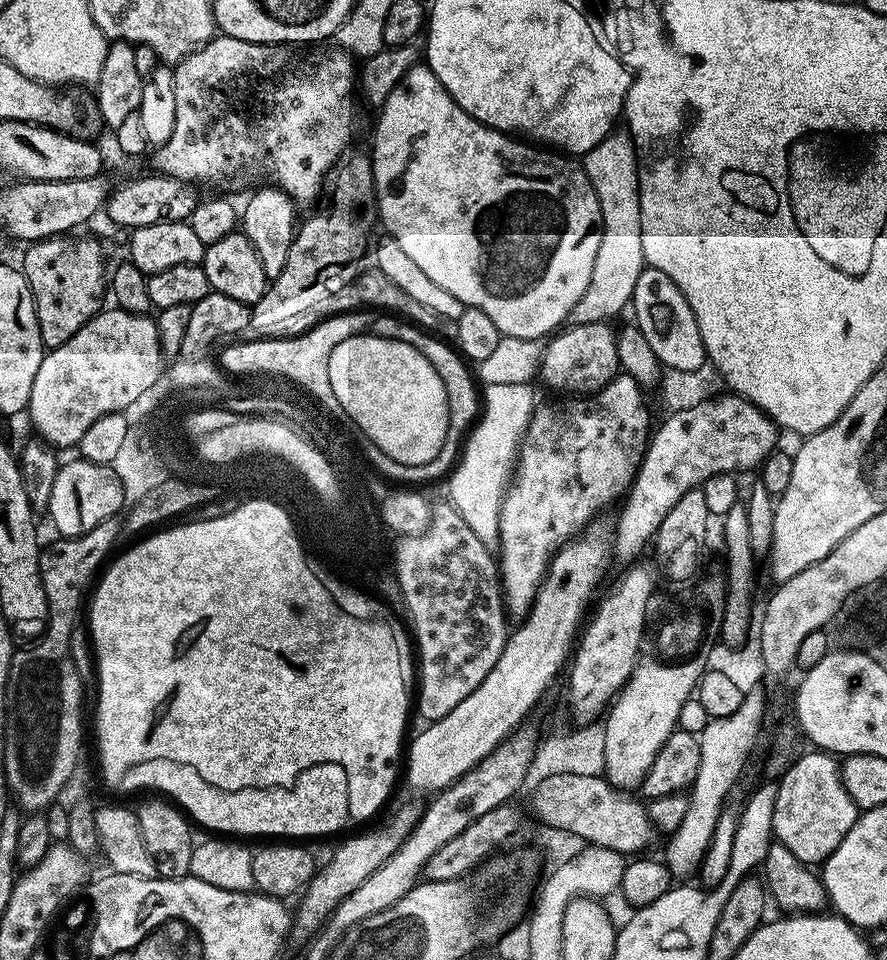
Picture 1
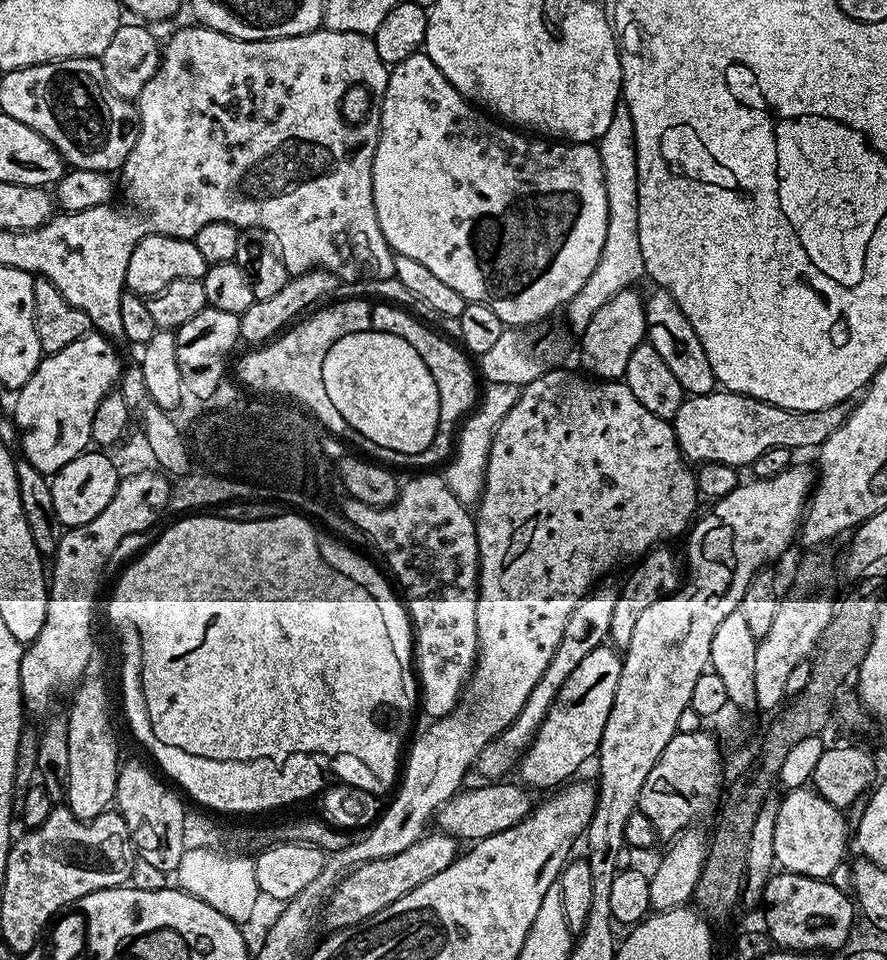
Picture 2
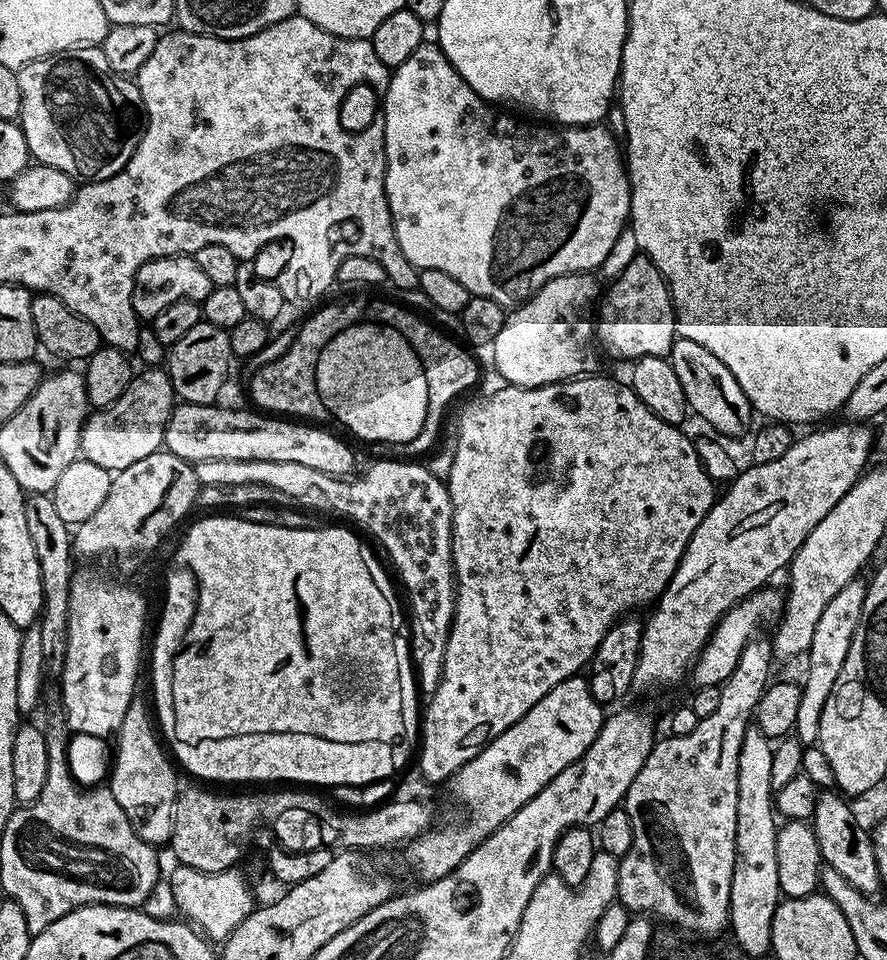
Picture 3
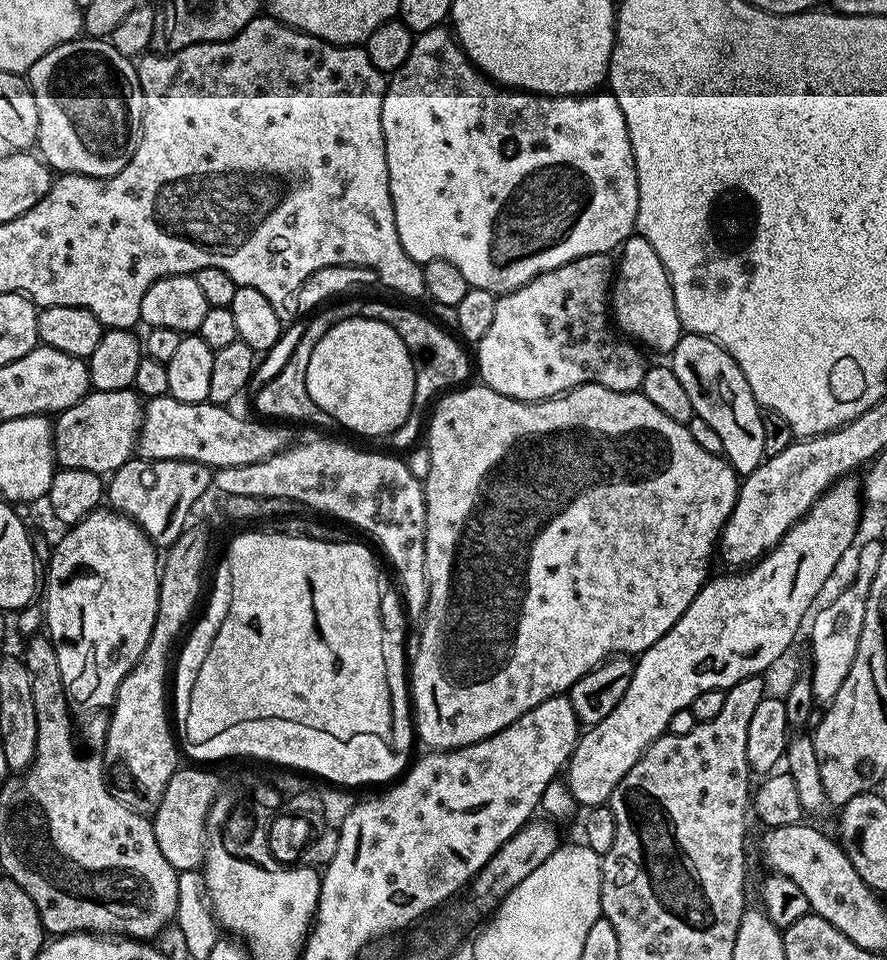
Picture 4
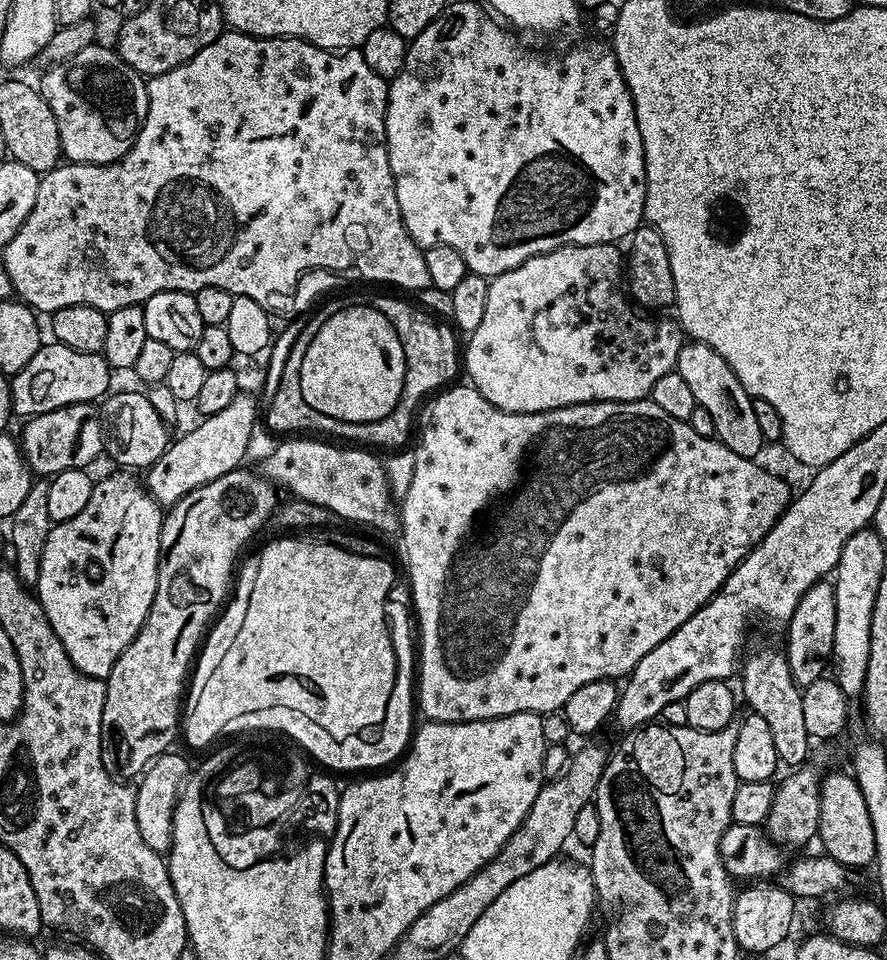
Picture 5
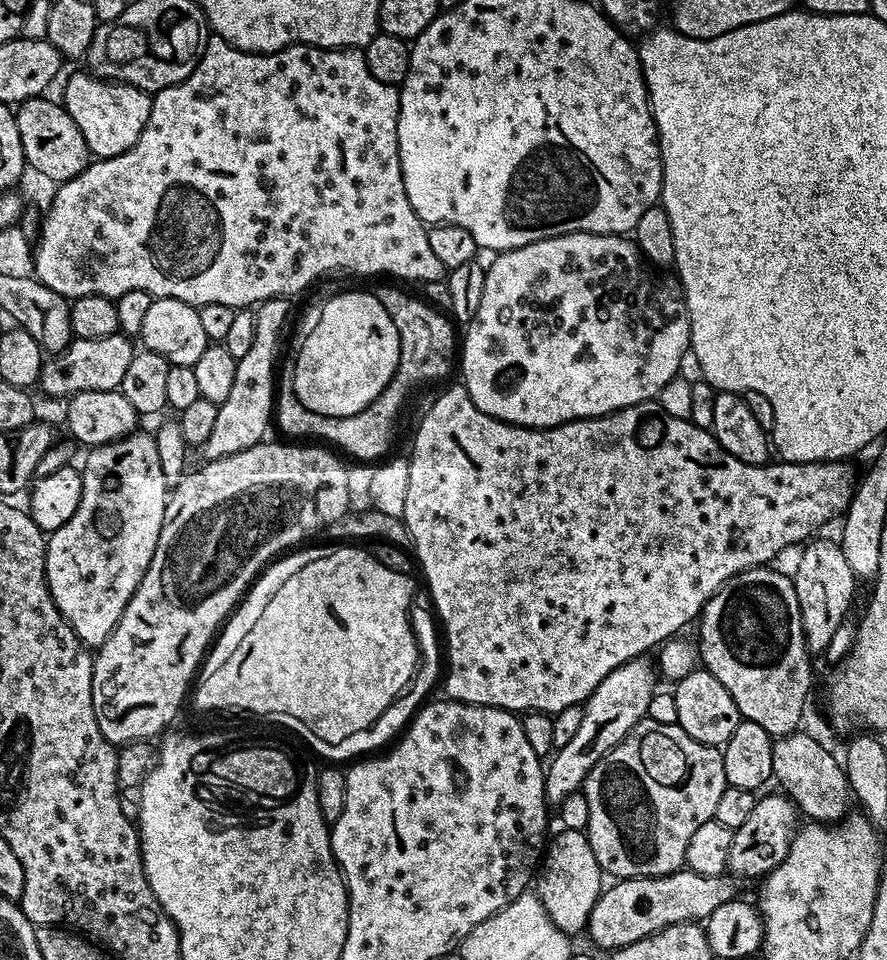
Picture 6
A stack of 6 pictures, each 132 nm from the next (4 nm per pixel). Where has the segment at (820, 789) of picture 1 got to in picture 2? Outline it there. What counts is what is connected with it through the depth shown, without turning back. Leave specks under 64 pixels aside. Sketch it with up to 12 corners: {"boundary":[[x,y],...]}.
{"boundary":[[815,788],[785,791],[776,864],[827,880],[850,848],[845,813]]}

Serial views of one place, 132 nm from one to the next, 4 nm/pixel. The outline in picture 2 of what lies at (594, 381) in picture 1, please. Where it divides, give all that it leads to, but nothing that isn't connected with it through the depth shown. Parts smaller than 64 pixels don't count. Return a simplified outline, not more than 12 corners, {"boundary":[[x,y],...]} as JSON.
{"boundary":[[614,294],[578,336],[580,364],[620,380],[648,334],[643,295]]}

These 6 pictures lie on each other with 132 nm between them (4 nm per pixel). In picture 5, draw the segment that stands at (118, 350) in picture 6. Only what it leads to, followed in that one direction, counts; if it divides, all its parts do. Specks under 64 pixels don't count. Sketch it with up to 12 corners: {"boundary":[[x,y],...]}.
{"boundary":[[45,343],[11,377],[27,418],[113,387],[101,353]]}

